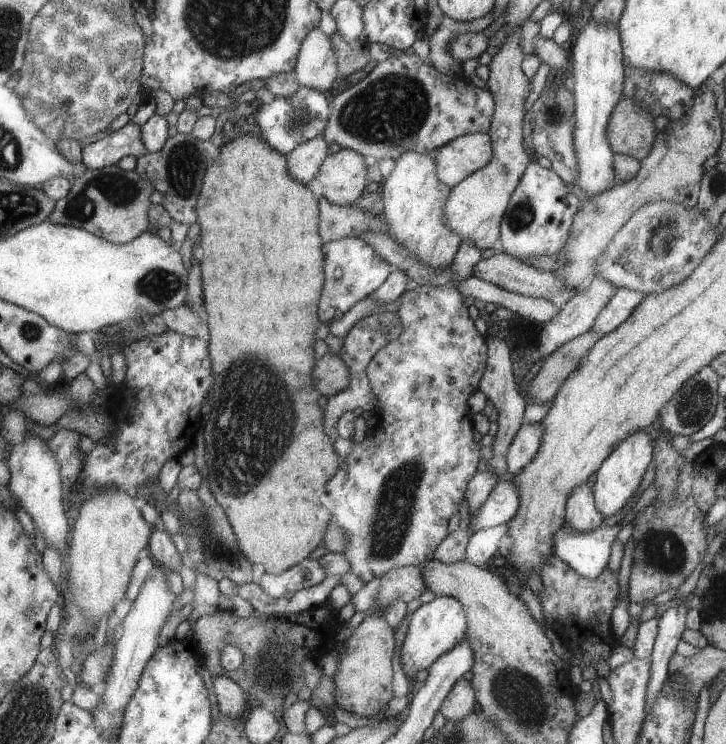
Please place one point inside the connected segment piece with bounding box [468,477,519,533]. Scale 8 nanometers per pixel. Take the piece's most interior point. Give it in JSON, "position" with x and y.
{"position":[501,504]}

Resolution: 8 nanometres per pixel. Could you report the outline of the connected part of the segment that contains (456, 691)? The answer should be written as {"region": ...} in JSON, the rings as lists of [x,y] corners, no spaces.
{"region":[[[461,677],[443,699],[438,712],[447,721],[459,722],[459,719],[467,717],[475,710],[477,710],[475,688],[471,682]]]}

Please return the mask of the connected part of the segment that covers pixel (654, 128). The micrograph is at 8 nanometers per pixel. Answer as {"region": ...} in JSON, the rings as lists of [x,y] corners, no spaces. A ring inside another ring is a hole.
{"region":[[[620,97],[608,118],[607,140],[614,152],[640,161],[656,141],[660,122],[633,99]]]}

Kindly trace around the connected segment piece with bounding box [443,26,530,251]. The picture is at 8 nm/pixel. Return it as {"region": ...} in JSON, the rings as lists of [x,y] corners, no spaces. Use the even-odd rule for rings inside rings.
{"region":[[[516,26],[506,36],[501,48],[491,57],[488,64],[486,86],[496,101],[491,128],[488,135],[494,151],[492,160],[477,172],[469,174],[463,181],[452,186],[448,200],[444,202],[444,223],[450,231],[461,235],[462,241],[467,239],[480,251],[493,247],[500,232],[500,222],[508,208],[509,196],[520,182],[529,158],[523,146],[521,122],[523,122],[523,104],[530,91],[529,80],[520,66],[521,48],[519,48],[520,27]]]}

